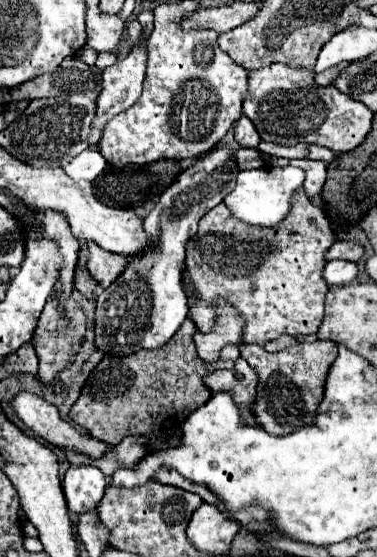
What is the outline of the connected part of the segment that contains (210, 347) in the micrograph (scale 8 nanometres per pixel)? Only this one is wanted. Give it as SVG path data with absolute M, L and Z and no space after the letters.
M216 302L216 322L208 334L202 334L200 330L194 332L196 352L206 362L218 362L220 350L228 344L240 344L242 342L242 316L236 314L236 310L228 302Z

